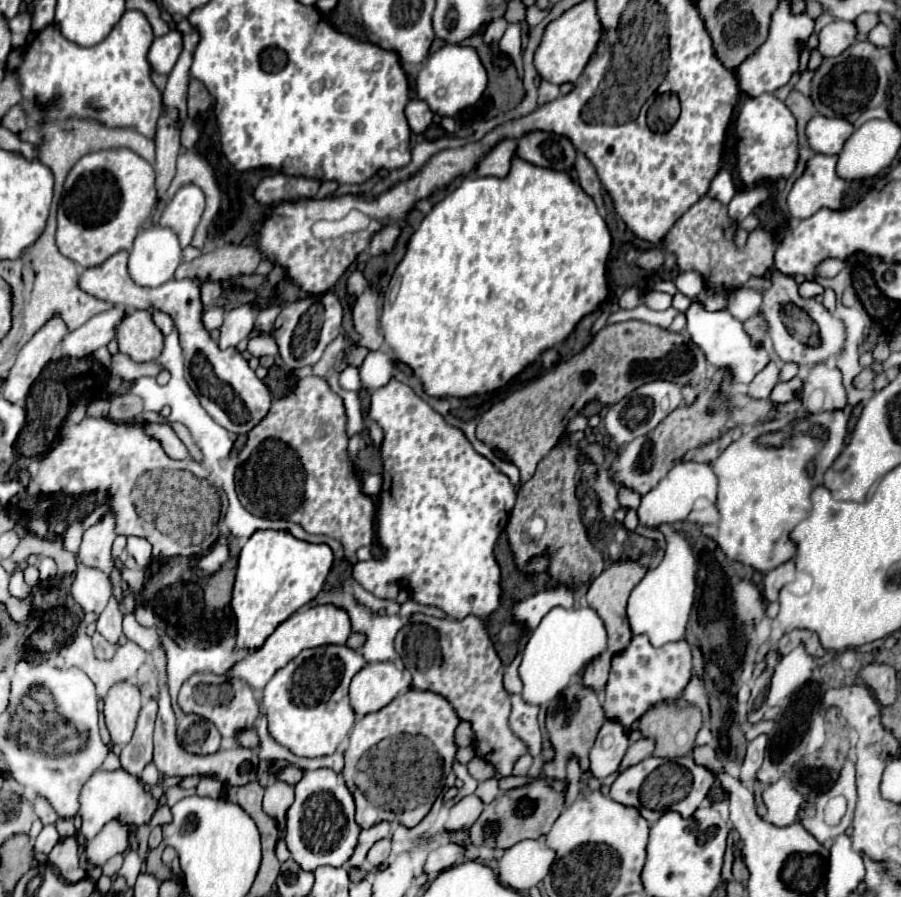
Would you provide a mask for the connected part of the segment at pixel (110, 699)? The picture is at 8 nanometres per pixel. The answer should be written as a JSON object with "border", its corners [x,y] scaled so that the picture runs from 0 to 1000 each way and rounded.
{"border":[[[134,759],[121,768],[117,777],[114,797],[125,828],[130,831],[143,828],[150,815],[154,790],[156,790],[156,773],[152,764]]]}

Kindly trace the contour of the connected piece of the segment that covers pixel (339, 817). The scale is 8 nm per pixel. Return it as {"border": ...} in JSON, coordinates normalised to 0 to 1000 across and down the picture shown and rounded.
{"border":[[[370,857],[339,860],[327,875],[327,893],[319,904],[316,938],[323,955],[336,971],[350,971],[356,964],[378,967],[394,949],[401,922],[394,918],[394,895],[383,868]]]}

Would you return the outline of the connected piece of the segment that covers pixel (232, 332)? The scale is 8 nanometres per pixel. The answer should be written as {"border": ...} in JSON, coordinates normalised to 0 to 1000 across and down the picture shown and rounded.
{"border":[[[267,340],[263,344],[256,344],[250,349],[250,358],[245,365],[245,376],[243,376],[243,387],[263,387],[267,378],[274,378],[279,367],[283,362],[283,349],[276,340]]]}

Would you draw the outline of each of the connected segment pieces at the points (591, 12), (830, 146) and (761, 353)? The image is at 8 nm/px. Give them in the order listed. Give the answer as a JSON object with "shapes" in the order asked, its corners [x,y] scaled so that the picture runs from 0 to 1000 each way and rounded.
{"shapes":[[[[647,1],[632,10],[627,17],[623,17],[618,23],[609,26],[603,48],[594,57],[594,75],[598,84],[609,93],[638,93],[645,86],[645,79],[649,77],[649,70],[654,70],[658,57],[663,55],[667,46],[667,23],[663,21],[663,8],[660,1]]],[[[905,128],[896,139],[896,155],[905,171],[931,173],[938,155],[947,148],[947,139],[938,133],[916,133],[916,128]]],[[[769,336],[760,347],[760,353],[762,353],[760,369],[765,371],[767,380],[780,391],[780,396],[791,409],[814,411],[818,427],[834,427],[836,420],[853,405],[851,389],[836,385],[831,373],[825,369],[825,360],[818,358],[807,344],[785,347],[778,336]]]]}

